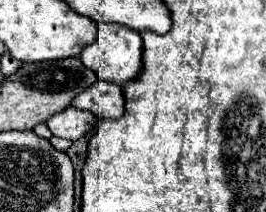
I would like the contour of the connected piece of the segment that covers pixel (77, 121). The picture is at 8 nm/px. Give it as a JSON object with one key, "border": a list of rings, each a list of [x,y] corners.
{"border":[[[68,106],[62,114],[56,114],[46,124],[48,124],[48,128],[52,130],[54,136],[68,138],[68,140],[76,142],[76,140],[84,138],[98,124],[98,118],[90,112],[76,110],[72,106]]]}

